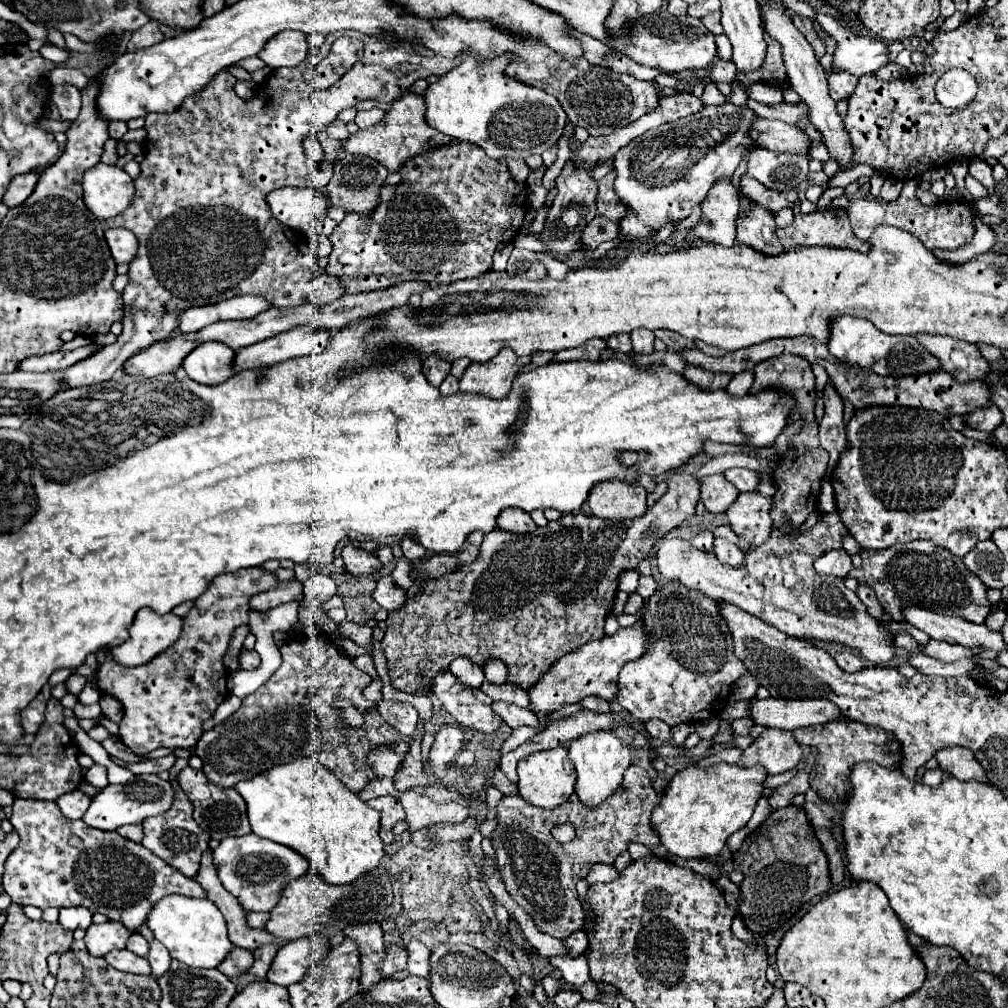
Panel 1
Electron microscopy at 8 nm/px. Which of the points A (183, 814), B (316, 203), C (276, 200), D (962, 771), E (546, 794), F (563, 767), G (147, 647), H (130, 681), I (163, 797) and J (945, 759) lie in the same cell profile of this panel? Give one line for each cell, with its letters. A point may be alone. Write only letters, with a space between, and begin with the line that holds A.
A
B C
D J
E F
G
H
I

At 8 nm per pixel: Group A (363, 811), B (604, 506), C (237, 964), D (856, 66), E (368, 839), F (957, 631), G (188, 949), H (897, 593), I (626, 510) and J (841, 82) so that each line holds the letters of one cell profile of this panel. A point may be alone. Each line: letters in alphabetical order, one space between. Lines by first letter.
A E
B I
C
D
F
G
H
J

